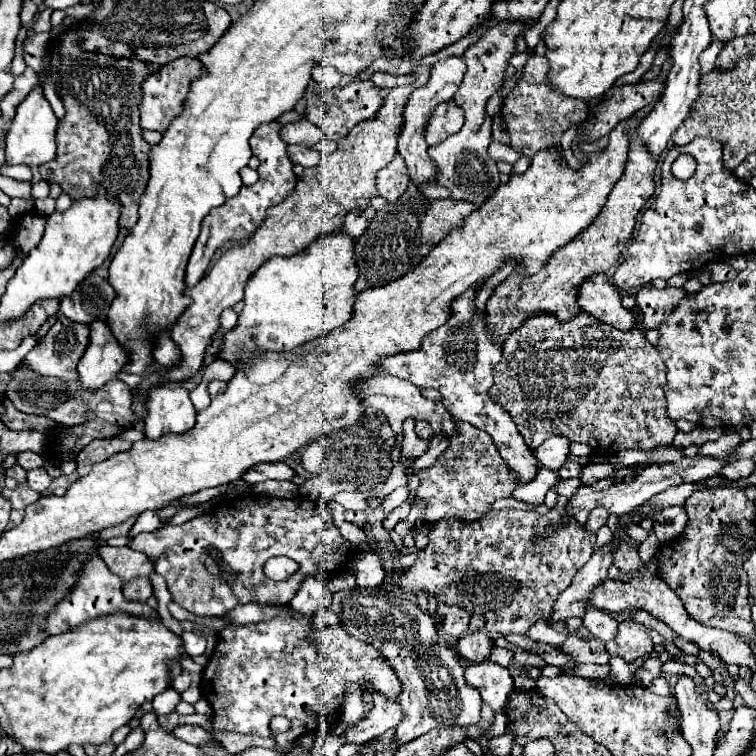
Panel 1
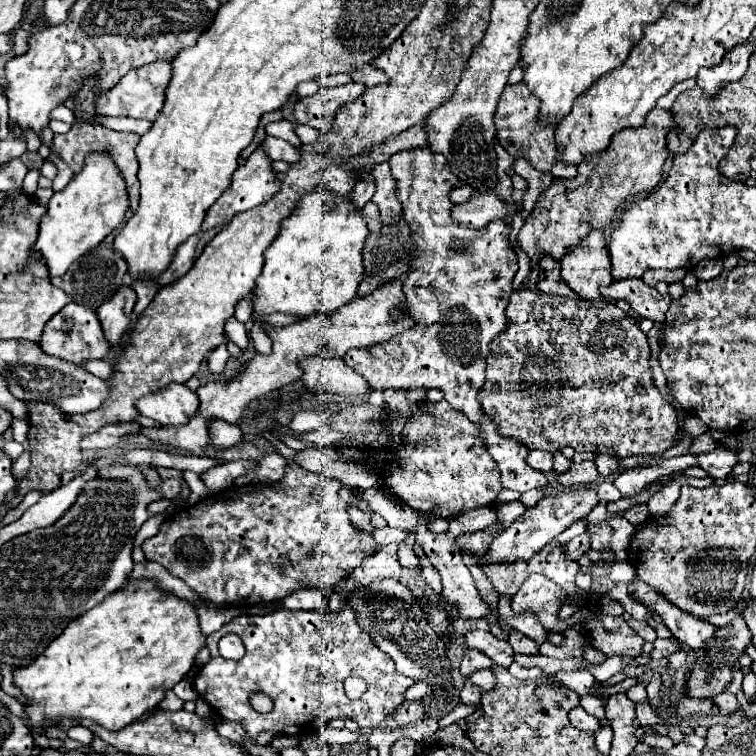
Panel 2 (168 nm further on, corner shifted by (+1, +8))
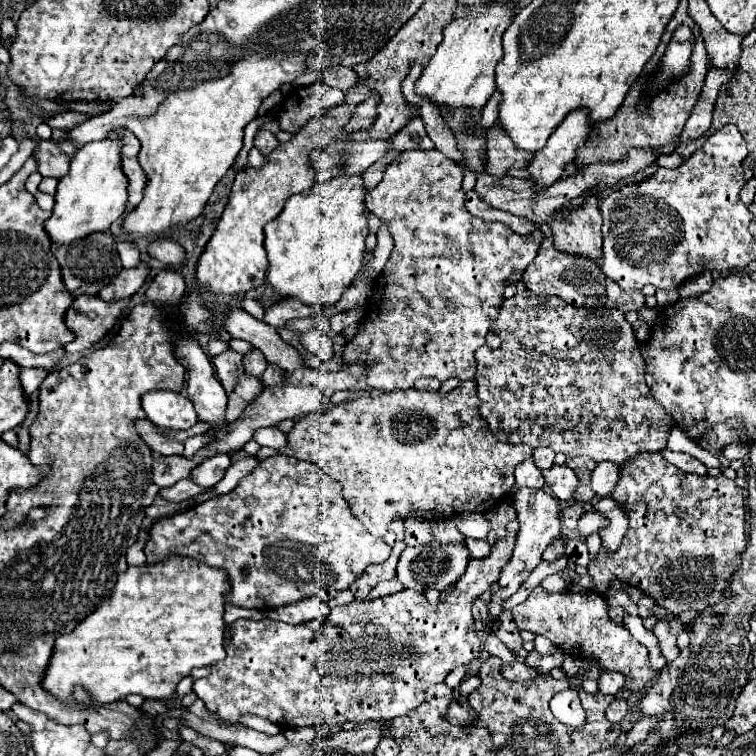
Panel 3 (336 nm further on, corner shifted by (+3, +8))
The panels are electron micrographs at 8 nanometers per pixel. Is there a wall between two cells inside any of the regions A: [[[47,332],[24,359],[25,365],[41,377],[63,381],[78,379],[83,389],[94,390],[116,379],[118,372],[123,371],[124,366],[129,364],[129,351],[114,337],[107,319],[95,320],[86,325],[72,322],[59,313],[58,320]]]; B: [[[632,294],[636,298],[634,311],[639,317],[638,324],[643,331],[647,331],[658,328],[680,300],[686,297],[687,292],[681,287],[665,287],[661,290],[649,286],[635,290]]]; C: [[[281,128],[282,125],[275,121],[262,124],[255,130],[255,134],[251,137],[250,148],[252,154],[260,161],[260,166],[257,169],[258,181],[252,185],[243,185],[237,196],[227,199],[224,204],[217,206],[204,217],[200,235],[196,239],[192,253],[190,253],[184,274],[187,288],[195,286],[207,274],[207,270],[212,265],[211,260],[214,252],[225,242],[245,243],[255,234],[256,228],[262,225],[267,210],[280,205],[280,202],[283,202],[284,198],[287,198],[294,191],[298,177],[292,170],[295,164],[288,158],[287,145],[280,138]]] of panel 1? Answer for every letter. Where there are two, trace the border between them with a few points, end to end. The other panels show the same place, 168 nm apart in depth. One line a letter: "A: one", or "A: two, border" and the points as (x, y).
A: two, border (89, 325), (88, 343), (76, 367), (78, 378)
B: one
C: one

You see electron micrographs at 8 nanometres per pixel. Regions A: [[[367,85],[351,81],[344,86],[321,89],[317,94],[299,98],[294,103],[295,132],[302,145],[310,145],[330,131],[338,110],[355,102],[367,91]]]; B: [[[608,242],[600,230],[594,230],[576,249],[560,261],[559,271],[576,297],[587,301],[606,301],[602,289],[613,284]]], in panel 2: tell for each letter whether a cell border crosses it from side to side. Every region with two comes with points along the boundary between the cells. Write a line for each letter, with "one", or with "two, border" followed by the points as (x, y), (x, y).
A: two, border (296, 122), (316, 127), (322, 133)
B: one

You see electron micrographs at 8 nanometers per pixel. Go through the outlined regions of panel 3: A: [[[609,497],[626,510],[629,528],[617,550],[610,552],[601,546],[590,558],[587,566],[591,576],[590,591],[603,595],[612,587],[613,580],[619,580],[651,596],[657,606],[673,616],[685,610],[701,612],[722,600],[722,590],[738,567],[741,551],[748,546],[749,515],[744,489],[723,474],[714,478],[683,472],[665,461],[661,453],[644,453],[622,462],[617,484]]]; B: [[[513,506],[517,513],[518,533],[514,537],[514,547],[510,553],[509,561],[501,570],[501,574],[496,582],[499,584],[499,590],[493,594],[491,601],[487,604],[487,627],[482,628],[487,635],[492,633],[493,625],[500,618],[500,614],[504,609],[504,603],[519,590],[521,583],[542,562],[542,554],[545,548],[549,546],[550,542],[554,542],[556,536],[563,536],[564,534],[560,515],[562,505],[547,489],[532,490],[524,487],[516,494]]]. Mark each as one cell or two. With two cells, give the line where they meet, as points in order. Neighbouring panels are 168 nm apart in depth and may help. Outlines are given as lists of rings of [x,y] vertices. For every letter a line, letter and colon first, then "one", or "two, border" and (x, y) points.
A: one
B: one

